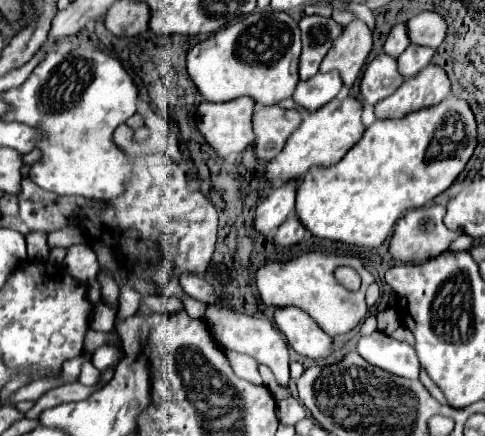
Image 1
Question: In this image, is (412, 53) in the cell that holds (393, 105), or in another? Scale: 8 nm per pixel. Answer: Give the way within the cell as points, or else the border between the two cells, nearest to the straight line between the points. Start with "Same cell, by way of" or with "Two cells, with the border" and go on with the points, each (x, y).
Two cells, with the border (405, 79), (415, 76), (422, 68), (431, 63)

